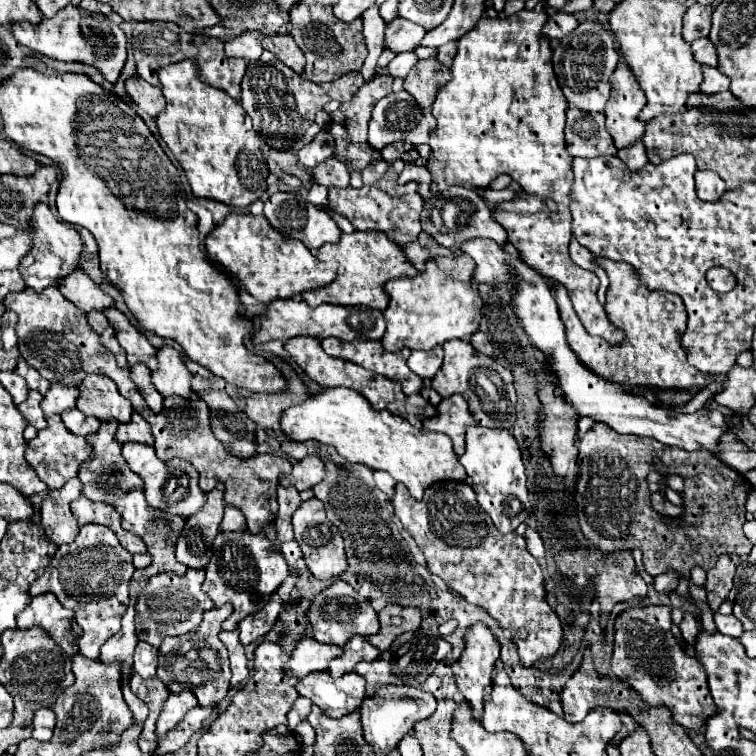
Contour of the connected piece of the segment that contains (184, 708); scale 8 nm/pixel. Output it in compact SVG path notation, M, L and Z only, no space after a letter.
M183 691L183 693L169 693L165 707L157 719L157 735L165 735L167 731L171 731L181 719L183 715L193 709L197 705L195 695L191 695L191 691Z

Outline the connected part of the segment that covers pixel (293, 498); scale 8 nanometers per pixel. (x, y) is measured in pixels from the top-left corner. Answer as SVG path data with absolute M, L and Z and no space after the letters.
M277 487L277 501L279 501L279 513L275 517L275 525L291 525L293 511L303 503L299 497L299 491L295 487Z

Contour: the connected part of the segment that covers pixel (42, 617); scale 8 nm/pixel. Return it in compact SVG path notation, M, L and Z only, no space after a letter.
M51 593L37 595L31 599L27 609L23 609L19 613L17 627L27 629L33 625L43 627L67 655L75 655L79 651L77 641L79 641L83 631L75 623L73 611L65 609L55 599L55 595L51 595Z

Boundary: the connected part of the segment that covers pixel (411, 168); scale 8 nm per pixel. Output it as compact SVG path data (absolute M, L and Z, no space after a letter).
M405 163L405 169L398 177L398 183L403 185L407 182L419 183L419 193L423 199L431 199L431 191L429 191L429 183L431 183L431 175L427 171L427 167L417 167L415 163Z

